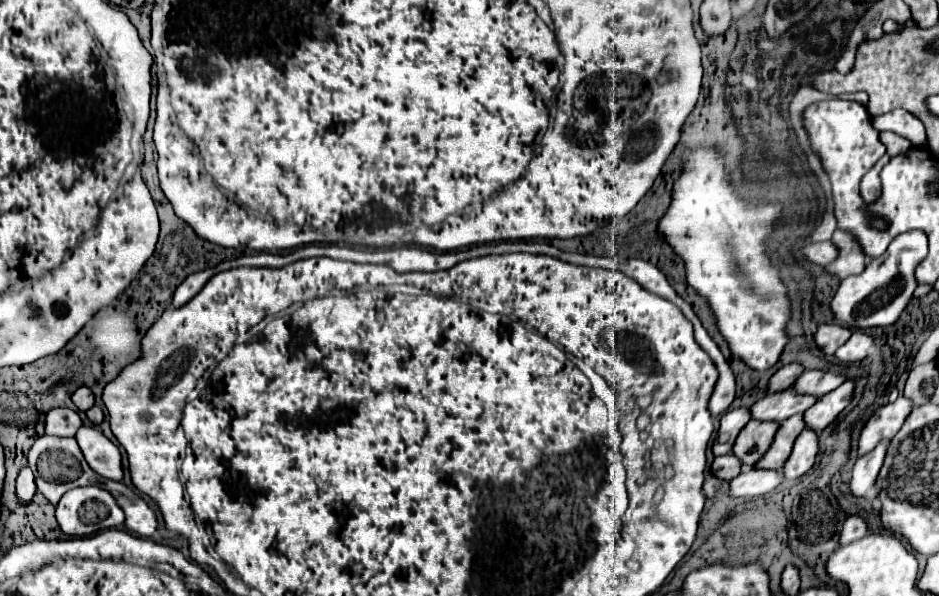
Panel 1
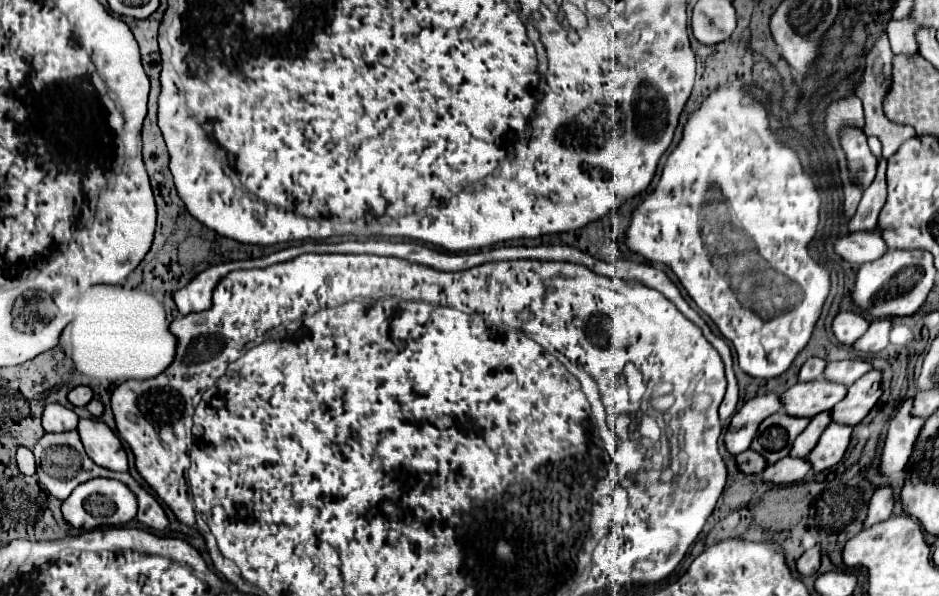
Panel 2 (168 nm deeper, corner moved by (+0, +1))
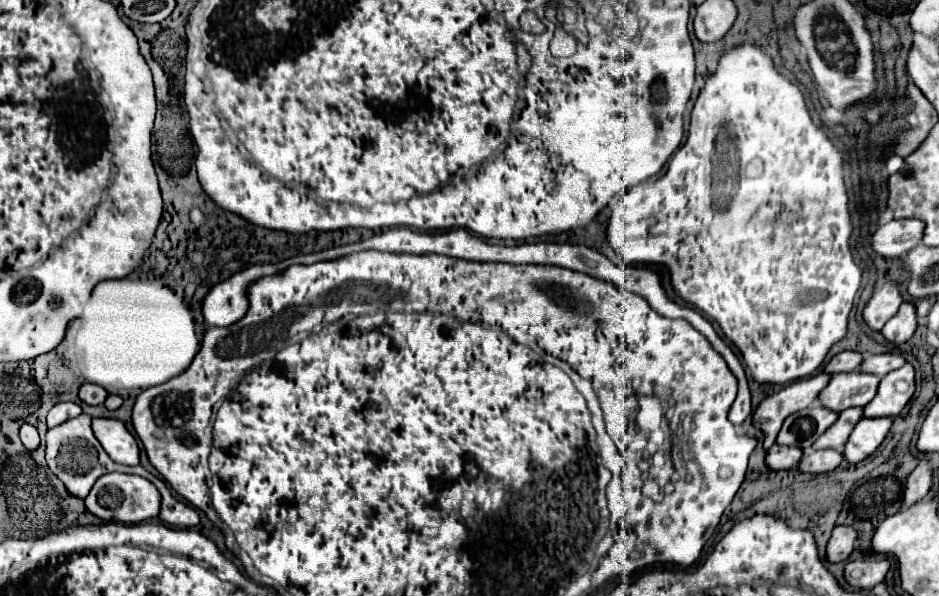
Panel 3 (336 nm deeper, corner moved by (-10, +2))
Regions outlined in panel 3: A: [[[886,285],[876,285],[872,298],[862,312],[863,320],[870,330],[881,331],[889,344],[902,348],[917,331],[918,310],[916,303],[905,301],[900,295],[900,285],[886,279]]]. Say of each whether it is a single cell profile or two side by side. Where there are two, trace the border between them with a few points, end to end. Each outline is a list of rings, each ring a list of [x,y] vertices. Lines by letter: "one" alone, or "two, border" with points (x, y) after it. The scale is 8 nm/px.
A: two, border (904, 299), (893, 315), (881, 330)

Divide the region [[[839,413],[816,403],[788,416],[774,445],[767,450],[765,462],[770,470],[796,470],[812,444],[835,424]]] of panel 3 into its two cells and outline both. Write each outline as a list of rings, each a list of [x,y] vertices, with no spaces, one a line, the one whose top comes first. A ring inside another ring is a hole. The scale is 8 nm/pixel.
[[[818,403],[808,406],[785,419],[775,444],[796,446],[800,450],[809,451],[818,437],[835,424],[838,416],[836,411],[826,409]]]
[[[774,444],[767,450],[765,462],[770,470],[789,470],[792,472],[796,470],[806,452],[796,448],[796,446]]]

